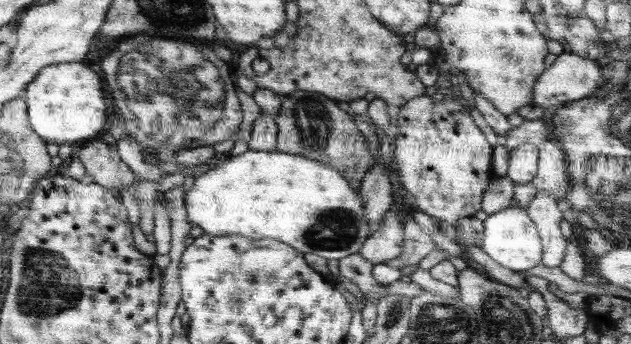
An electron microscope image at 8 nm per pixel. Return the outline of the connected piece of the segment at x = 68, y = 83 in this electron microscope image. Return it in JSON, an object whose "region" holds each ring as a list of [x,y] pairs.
{"region":[[[73,61],[67,63],[54,64],[42,68],[38,75],[24,88],[24,94],[21,94],[27,105],[28,121],[31,128],[48,143],[72,143],[77,140],[99,139],[106,130],[107,112],[111,98],[105,94],[105,86],[101,77],[85,65],[82,61]]]}

